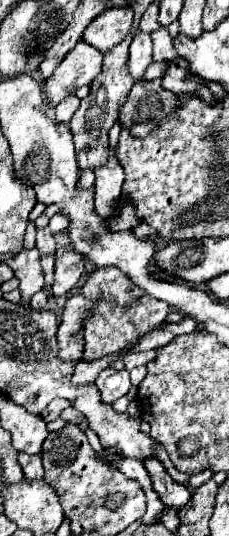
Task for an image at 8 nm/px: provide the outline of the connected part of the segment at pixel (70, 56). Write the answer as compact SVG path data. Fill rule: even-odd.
M84 42L76 44L76 48L64 56L60 66L56 66L52 76L46 78L44 92L48 92L48 100L52 100L52 104L58 104L66 96L74 94L76 88L88 86L100 68L102 54Z

